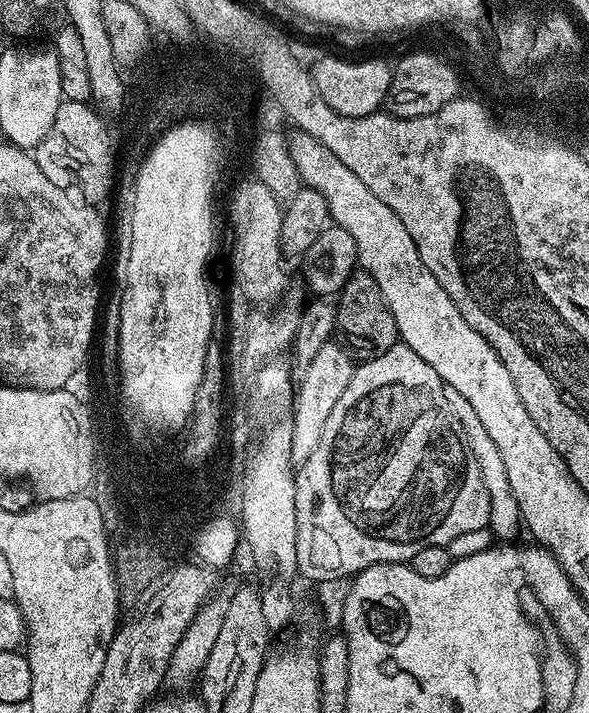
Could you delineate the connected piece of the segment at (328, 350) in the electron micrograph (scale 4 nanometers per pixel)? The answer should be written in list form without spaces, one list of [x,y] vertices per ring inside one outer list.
[[[330,342],[318,350],[314,362],[302,370],[304,381],[299,381],[294,392],[292,402],[292,441],[290,442],[290,454],[293,465],[299,466],[310,458],[314,446],[318,446],[318,441],[322,439],[322,433],[326,430],[326,418],[330,418],[330,410],[334,410],[338,398],[346,391],[346,386],[350,386],[350,378],[354,371],[353,357],[347,347],[339,348],[336,342]]]

